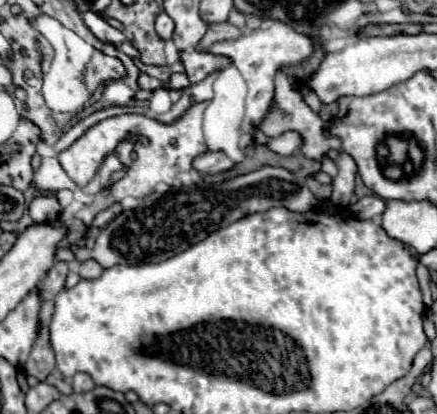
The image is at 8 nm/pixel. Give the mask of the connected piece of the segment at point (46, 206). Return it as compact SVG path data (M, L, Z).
M39 196L29 204L29 214L35 224L57 222L61 216L61 206L53 196Z

